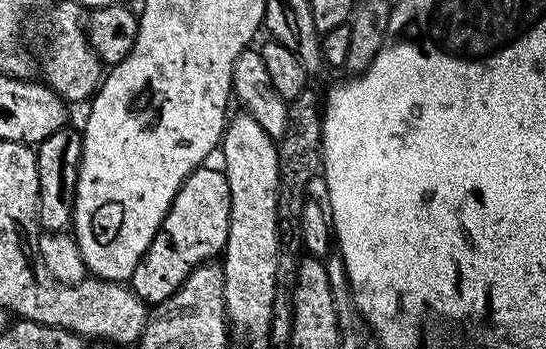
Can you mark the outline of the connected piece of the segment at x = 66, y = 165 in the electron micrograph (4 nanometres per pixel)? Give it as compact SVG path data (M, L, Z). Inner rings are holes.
M74 125L63 126L40 142L35 150L39 185L39 225L49 234L71 234L75 224L75 189L79 161L83 155L83 135Z

